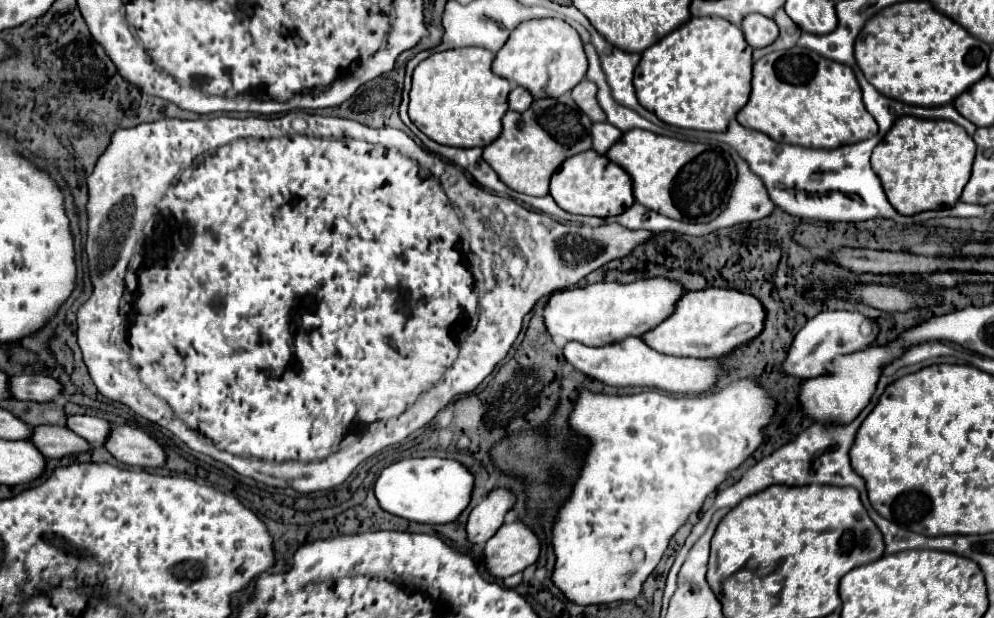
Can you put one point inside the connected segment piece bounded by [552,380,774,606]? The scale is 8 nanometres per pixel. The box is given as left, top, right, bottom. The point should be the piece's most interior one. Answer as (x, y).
(649, 459)

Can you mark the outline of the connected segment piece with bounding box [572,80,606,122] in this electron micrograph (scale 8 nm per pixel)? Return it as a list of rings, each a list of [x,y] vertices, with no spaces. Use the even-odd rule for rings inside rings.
[[[582,80],[574,90],[572,90],[572,98],[574,102],[590,116],[592,122],[604,122],[606,116],[596,100],[596,84],[592,84],[590,80]]]

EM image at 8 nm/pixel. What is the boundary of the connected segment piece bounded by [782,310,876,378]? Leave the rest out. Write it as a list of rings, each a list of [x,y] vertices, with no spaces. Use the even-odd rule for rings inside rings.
[[[838,310],[838,312],[820,312],[818,316],[810,318],[804,328],[796,334],[788,356],[782,364],[782,372],[786,376],[794,376],[794,378],[814,378],[820,376],[820,372],[826,372],[826,364],[840,354],[850,354],[856,352],[860,348],[870,346],[870,342],[876,338],[874,332],[864,334],[862,332],[862,324],[864,324],[864,316],[860,312],[846,312],[846,310]]]

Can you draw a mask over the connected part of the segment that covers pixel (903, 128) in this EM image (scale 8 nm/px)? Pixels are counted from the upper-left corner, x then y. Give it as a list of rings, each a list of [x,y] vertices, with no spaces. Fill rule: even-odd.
[[[900,116],[884,140],[874,148],[872,170],[882,180],[890,204],[900,214],[916,214],[954,206],[970,180],[976,144],[966,130],[950,120]]]

